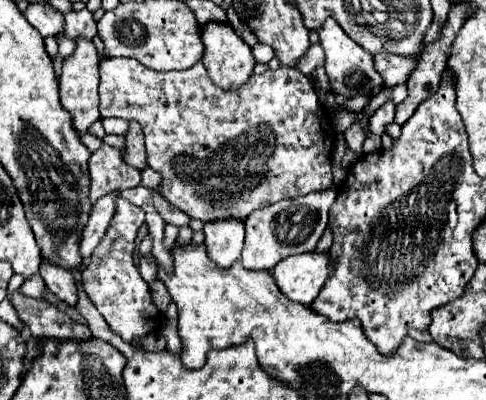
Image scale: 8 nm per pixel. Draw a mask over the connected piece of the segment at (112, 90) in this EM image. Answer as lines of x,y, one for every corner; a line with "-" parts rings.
109,58
101,64
101,118
117,116
137,120
145,134
147,164
161,174
159,194
183,210
189,218
201,222
237,218
245,220
253,210
261,210
283,198
297,198
309,192
321,192
333,184
331,174
331,148
333,126
323,112
313,84
297,68
281,66
253,76
245,88
237,92
217,88
201,62
189,70
157,72
133,58

